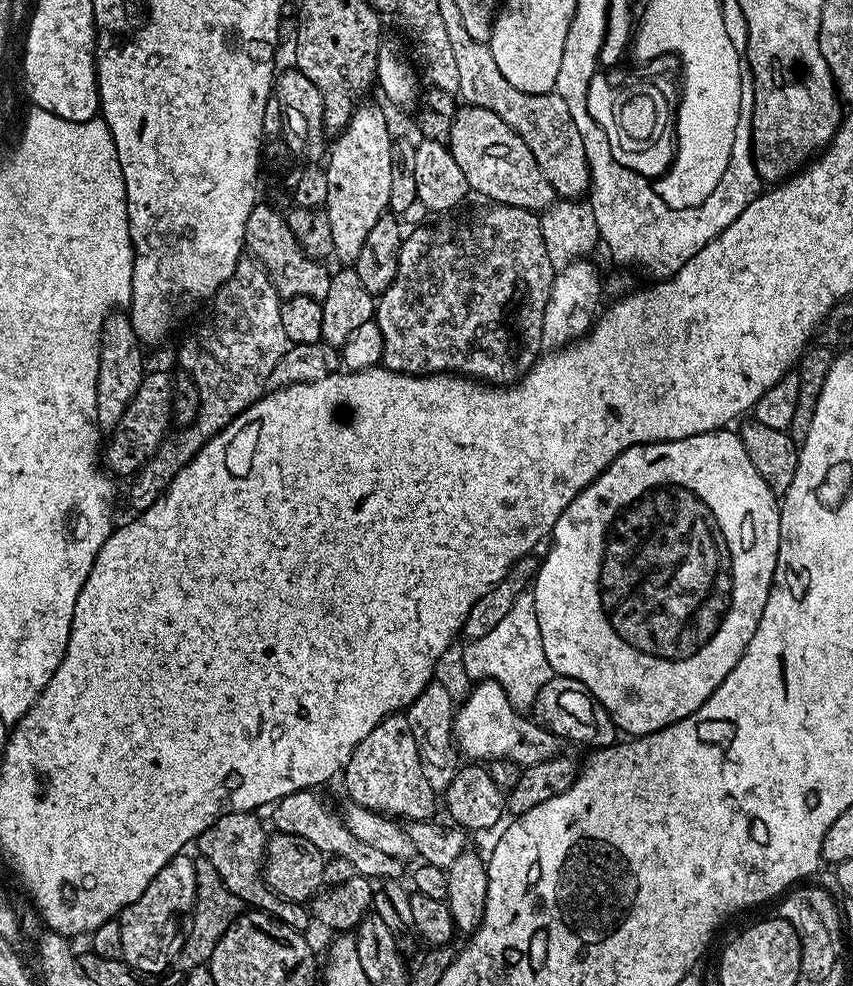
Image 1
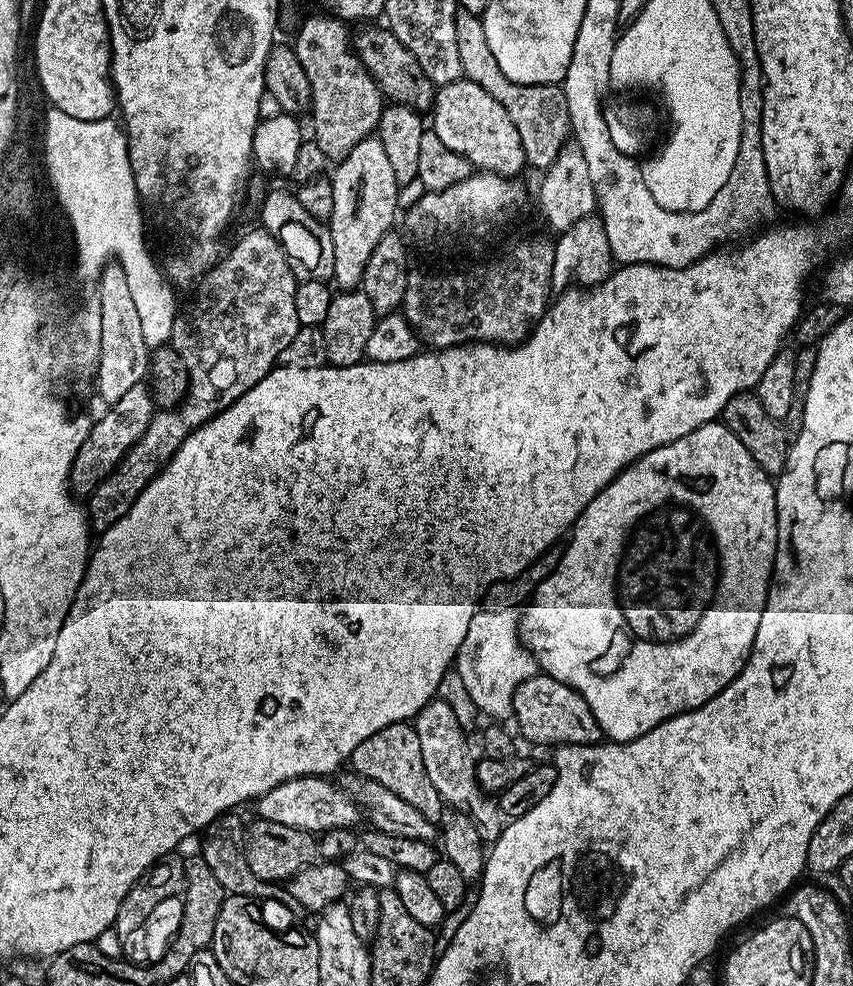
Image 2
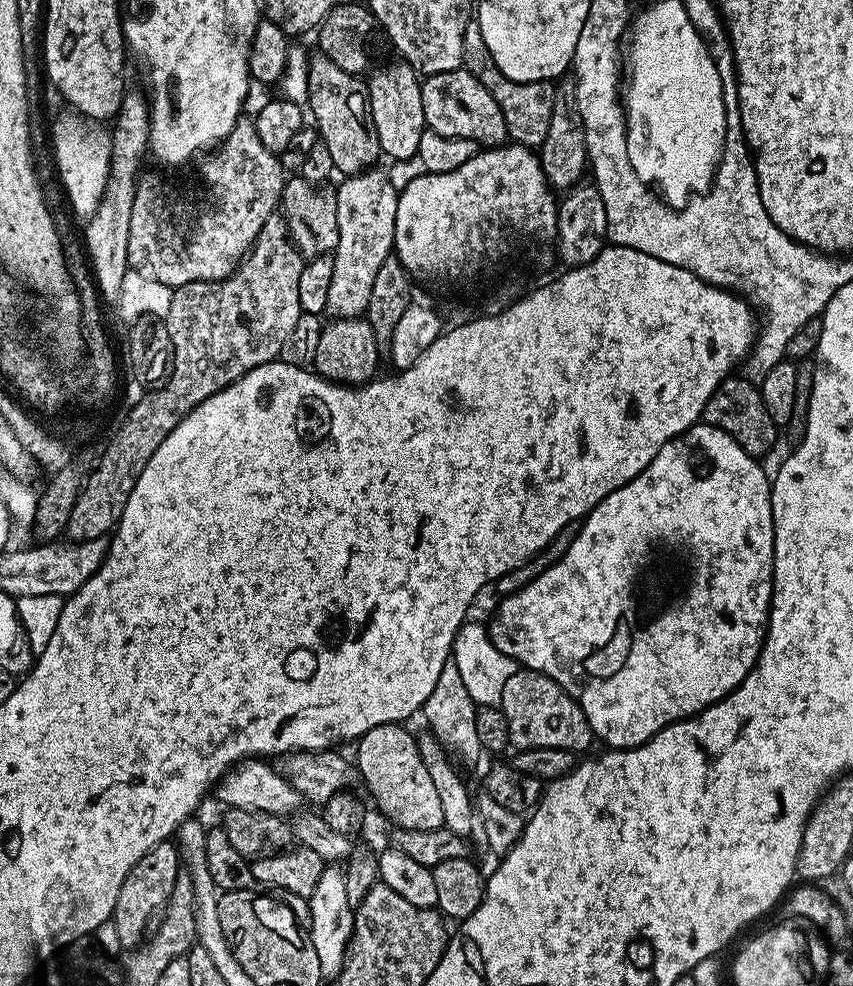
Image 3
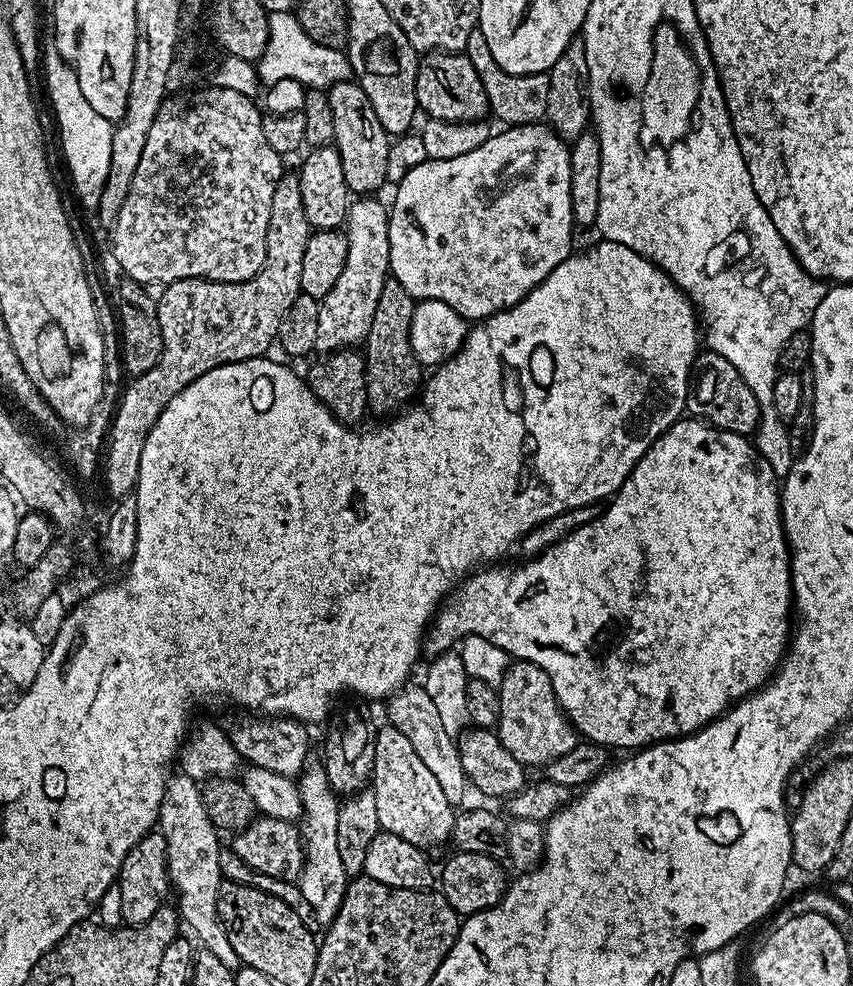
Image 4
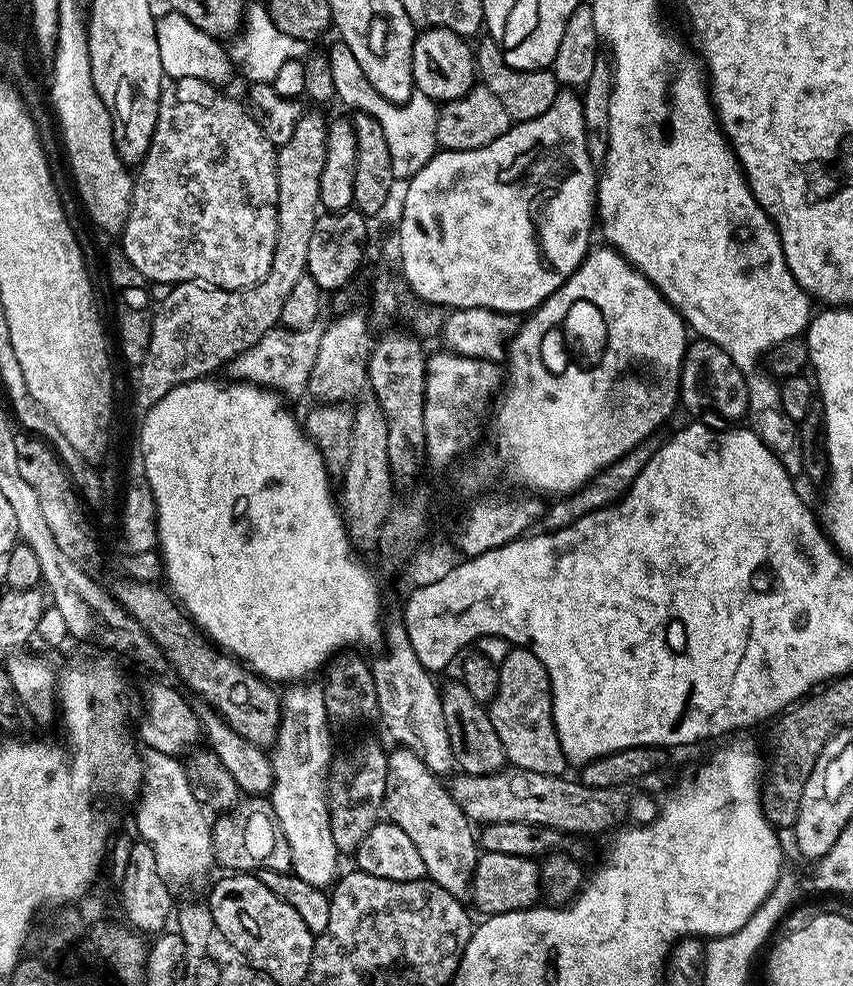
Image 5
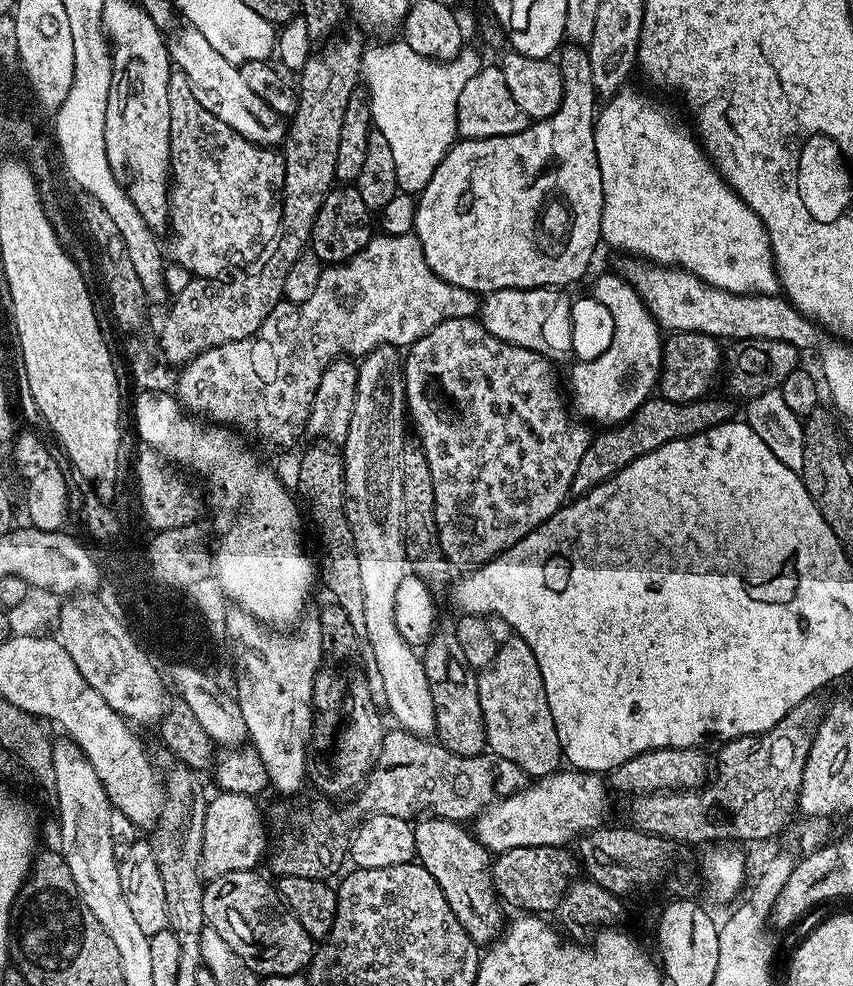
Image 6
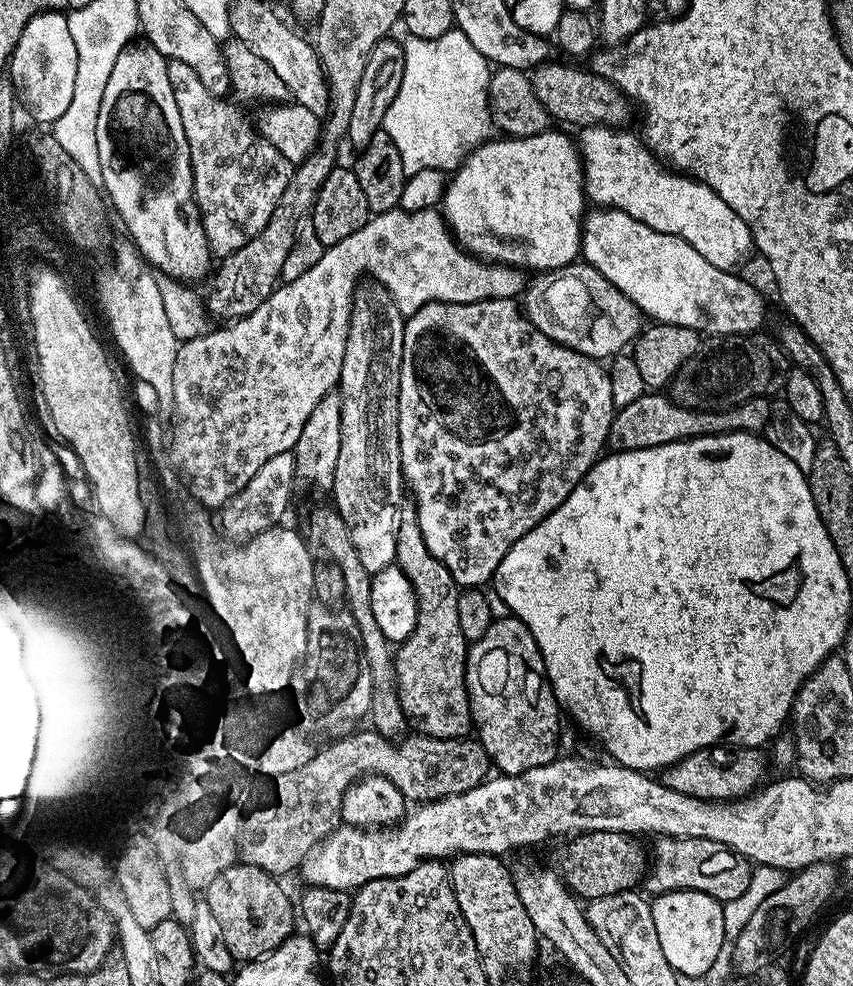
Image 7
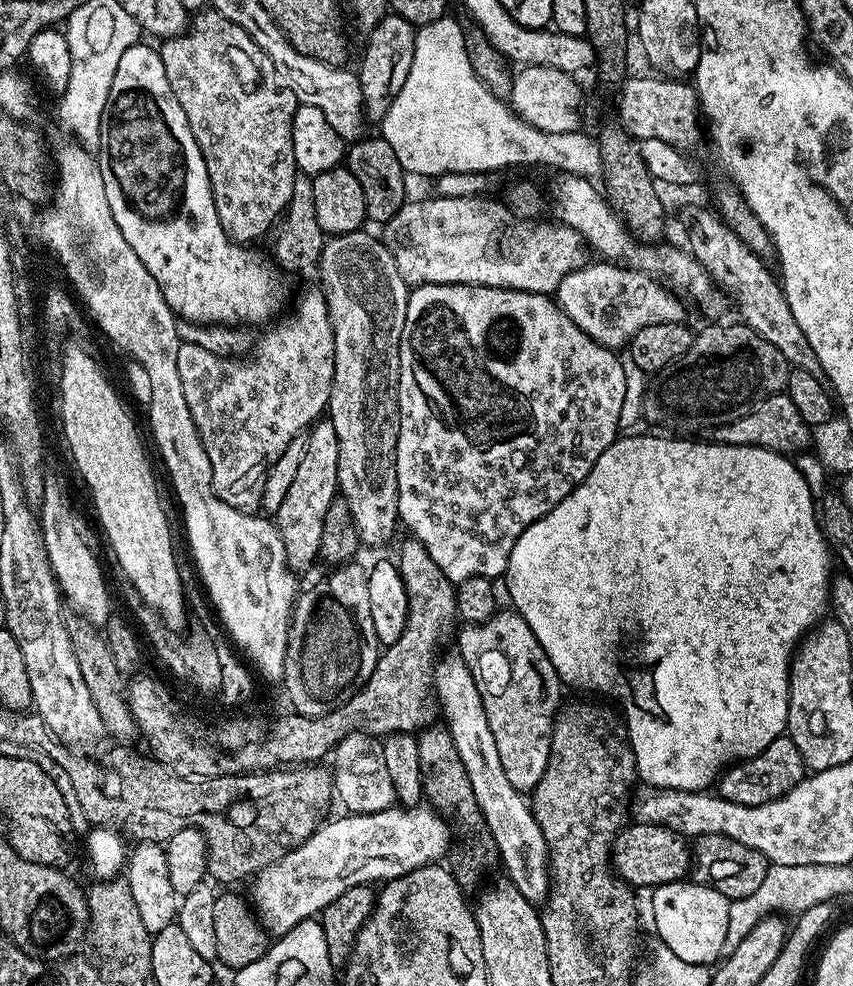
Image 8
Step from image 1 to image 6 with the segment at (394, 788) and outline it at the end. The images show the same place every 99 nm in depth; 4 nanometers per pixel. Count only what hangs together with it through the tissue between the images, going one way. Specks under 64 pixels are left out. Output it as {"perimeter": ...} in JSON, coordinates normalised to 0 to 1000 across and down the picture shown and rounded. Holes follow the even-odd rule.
{"perimeter":[[[521,829],[491,831],[485,838],[488,868],[494,879],[509,886],[509,895],[518,899],[518,907],[523,907],[523,915],[528,915],[532,931],[542,935],[542,943],[546,943],[560,959],[571,959],[591,944],[593,921],[577,898],[577,870],[572,861],[565,859],[550,841],[544,840],[547,839]]]}

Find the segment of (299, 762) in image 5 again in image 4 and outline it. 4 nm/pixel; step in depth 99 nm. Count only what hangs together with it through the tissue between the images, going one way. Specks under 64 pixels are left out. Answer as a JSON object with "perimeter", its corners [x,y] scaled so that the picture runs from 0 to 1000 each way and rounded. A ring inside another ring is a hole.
{"perimeter":[[[370,777],[370,779],[365,779],[366,778],[362,778],[349,791],[353,813],[356,818],[354,829],[356,880],[352,883],[349,898],[355,910],[363,915],[363,921],[366,921],[368,931],[372,933],[373,937],[375,939],[383,939],[392,935],[392,931],[401,919],[401,911],[408,902],[410,889],[406,886],[406,882],[401,882],[401,870],[396,867],[396,826],[399,825],[400,812],[390,803],[387,793],[380,784],[379,778]]]}

